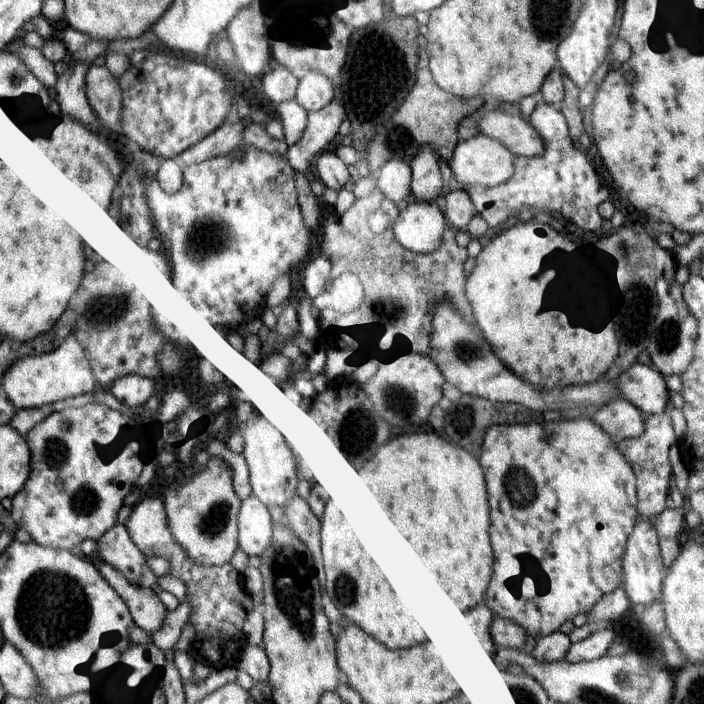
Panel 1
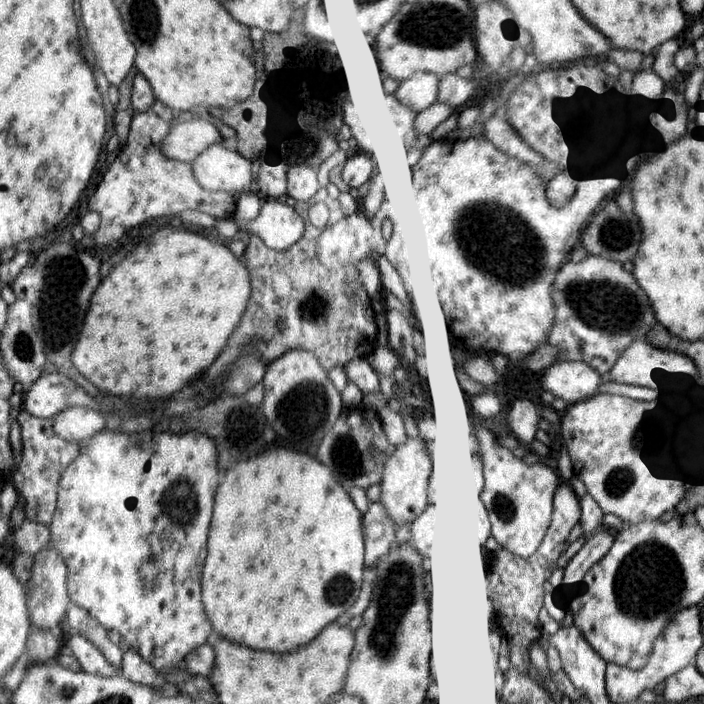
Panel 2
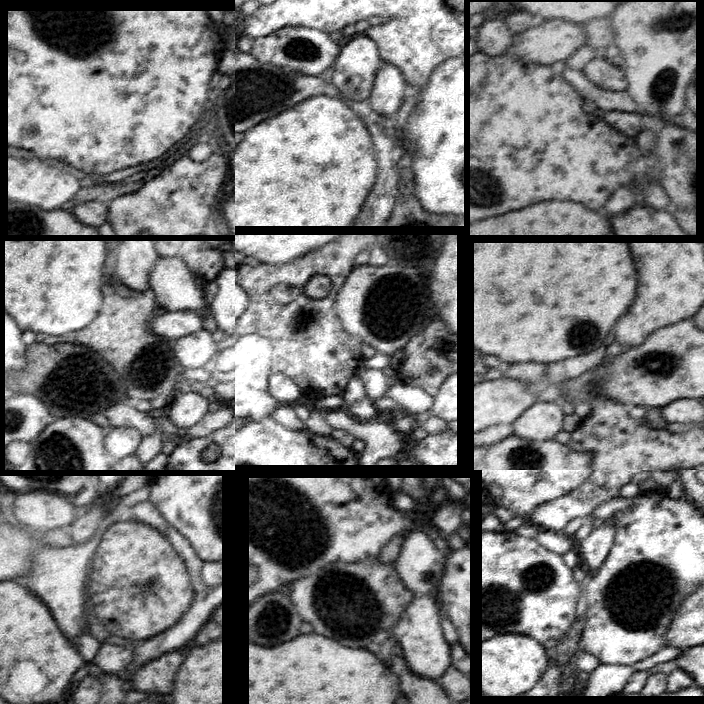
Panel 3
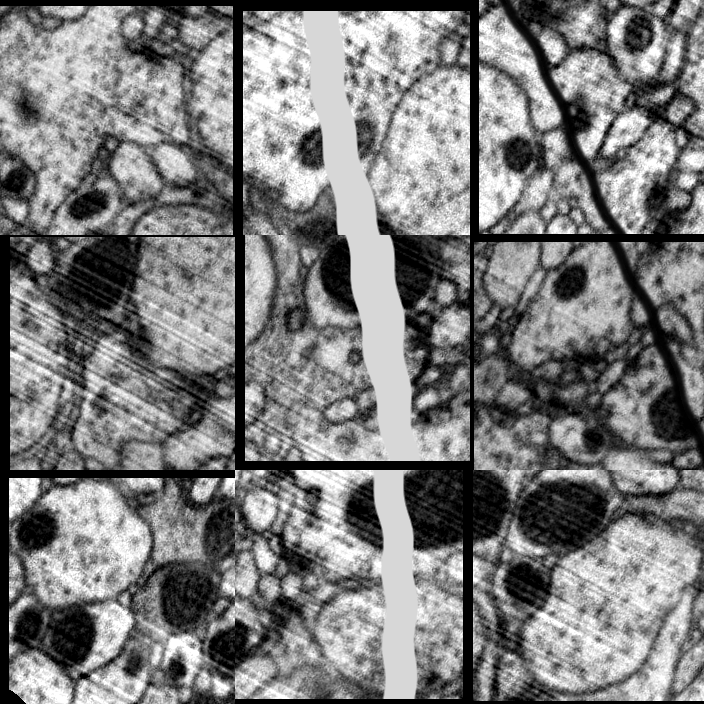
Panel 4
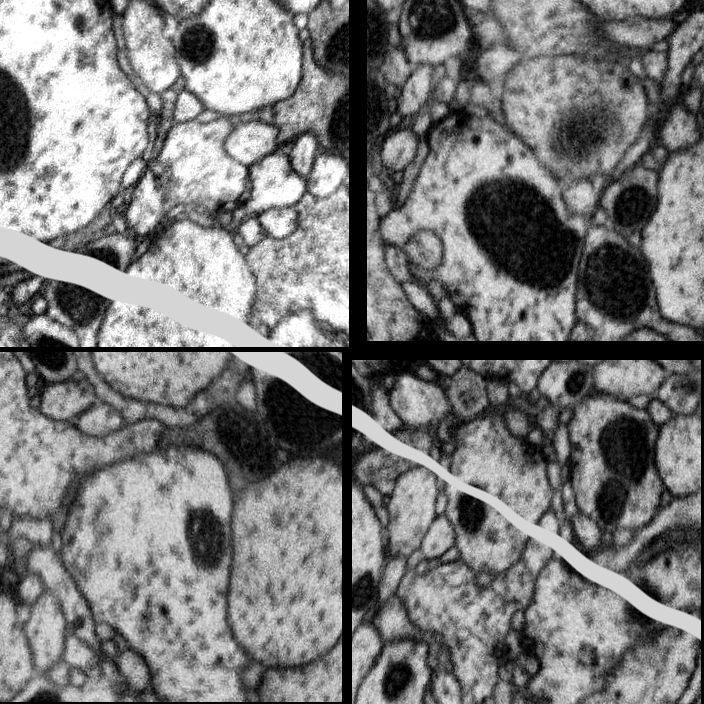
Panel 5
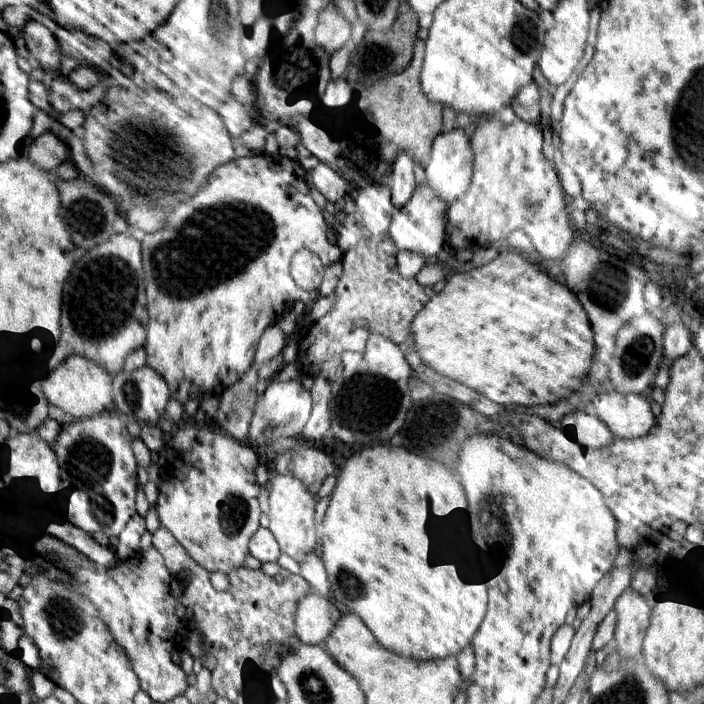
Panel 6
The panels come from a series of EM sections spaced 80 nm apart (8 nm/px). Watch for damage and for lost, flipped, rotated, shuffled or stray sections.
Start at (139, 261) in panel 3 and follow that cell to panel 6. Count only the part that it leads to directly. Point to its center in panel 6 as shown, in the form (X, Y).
(451, 163)

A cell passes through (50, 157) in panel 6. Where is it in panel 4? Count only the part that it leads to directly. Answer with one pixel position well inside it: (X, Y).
(513, 679)

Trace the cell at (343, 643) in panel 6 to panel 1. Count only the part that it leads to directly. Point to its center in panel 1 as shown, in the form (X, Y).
(407, 685)

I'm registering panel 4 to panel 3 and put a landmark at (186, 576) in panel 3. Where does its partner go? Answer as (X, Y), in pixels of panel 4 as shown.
(435, 598)

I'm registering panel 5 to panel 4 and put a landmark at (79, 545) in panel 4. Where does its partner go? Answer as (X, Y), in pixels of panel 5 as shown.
(239, 48)

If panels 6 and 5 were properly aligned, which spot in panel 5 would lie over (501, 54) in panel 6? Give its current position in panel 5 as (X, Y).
(223, 68)

